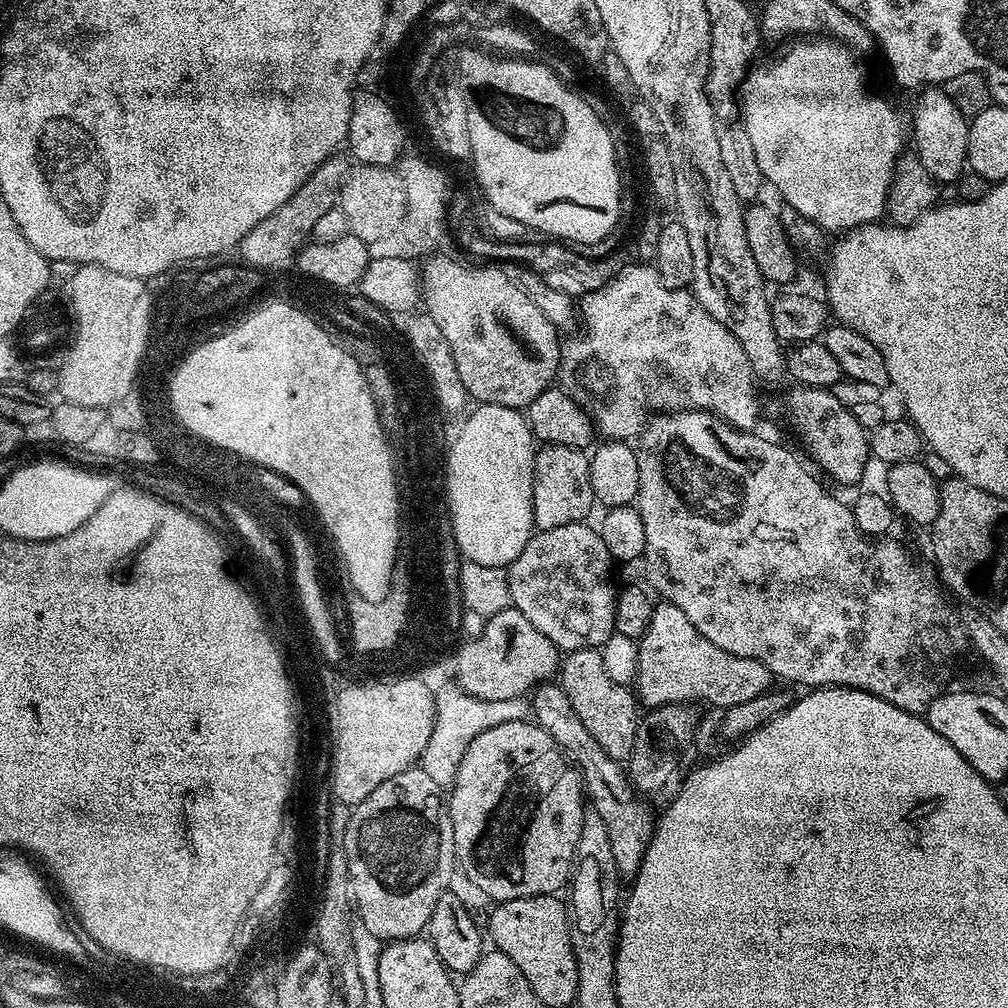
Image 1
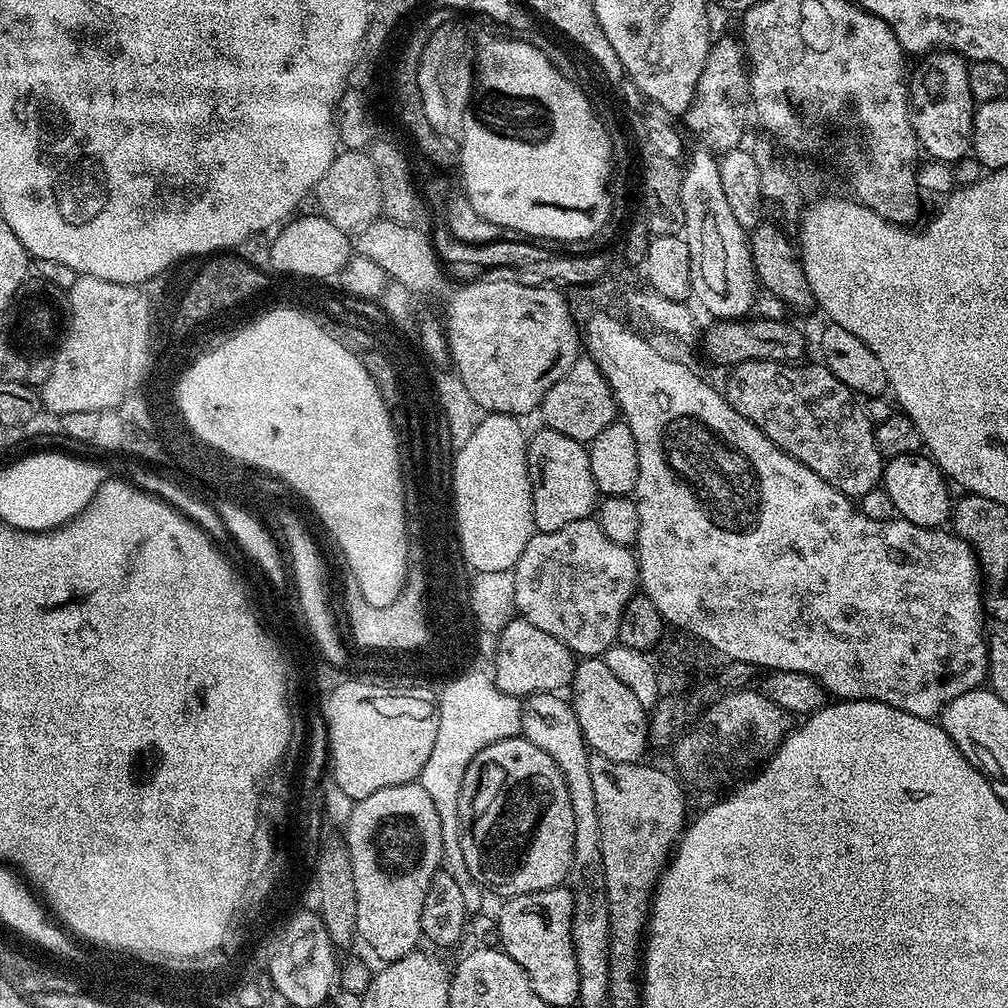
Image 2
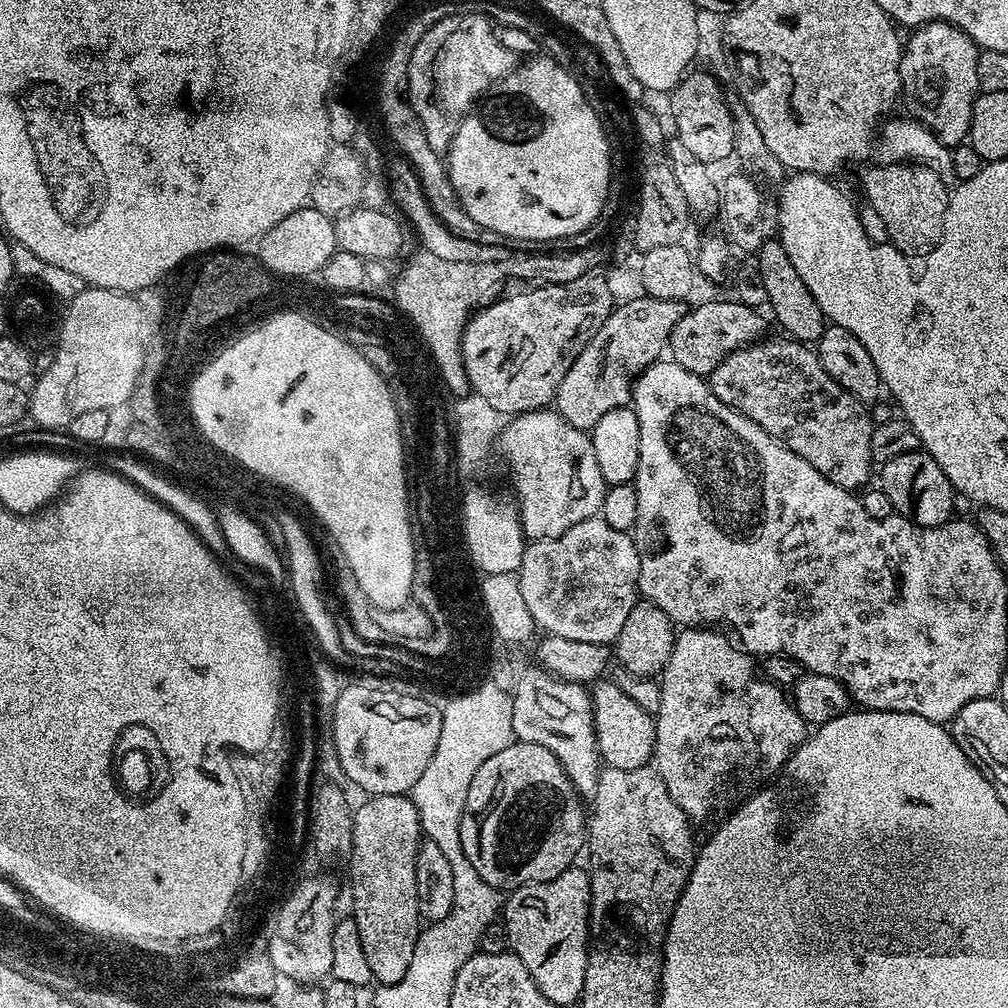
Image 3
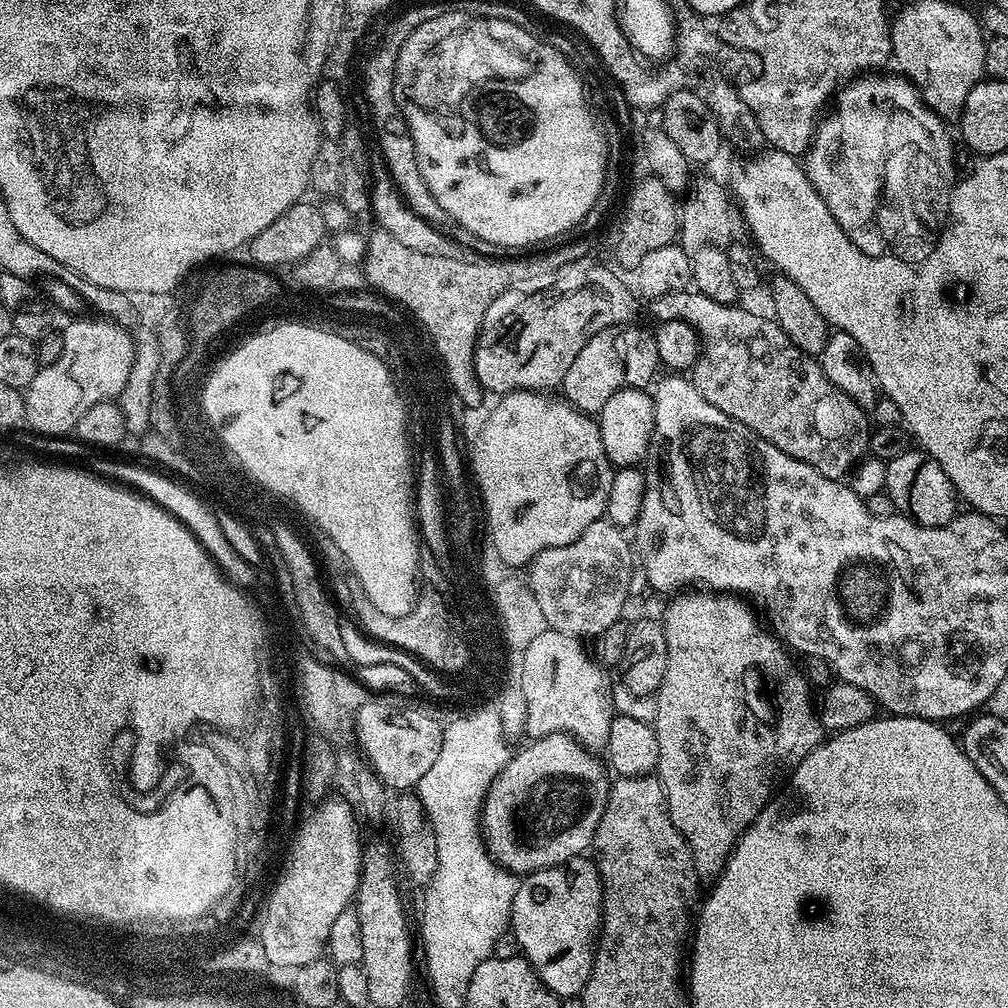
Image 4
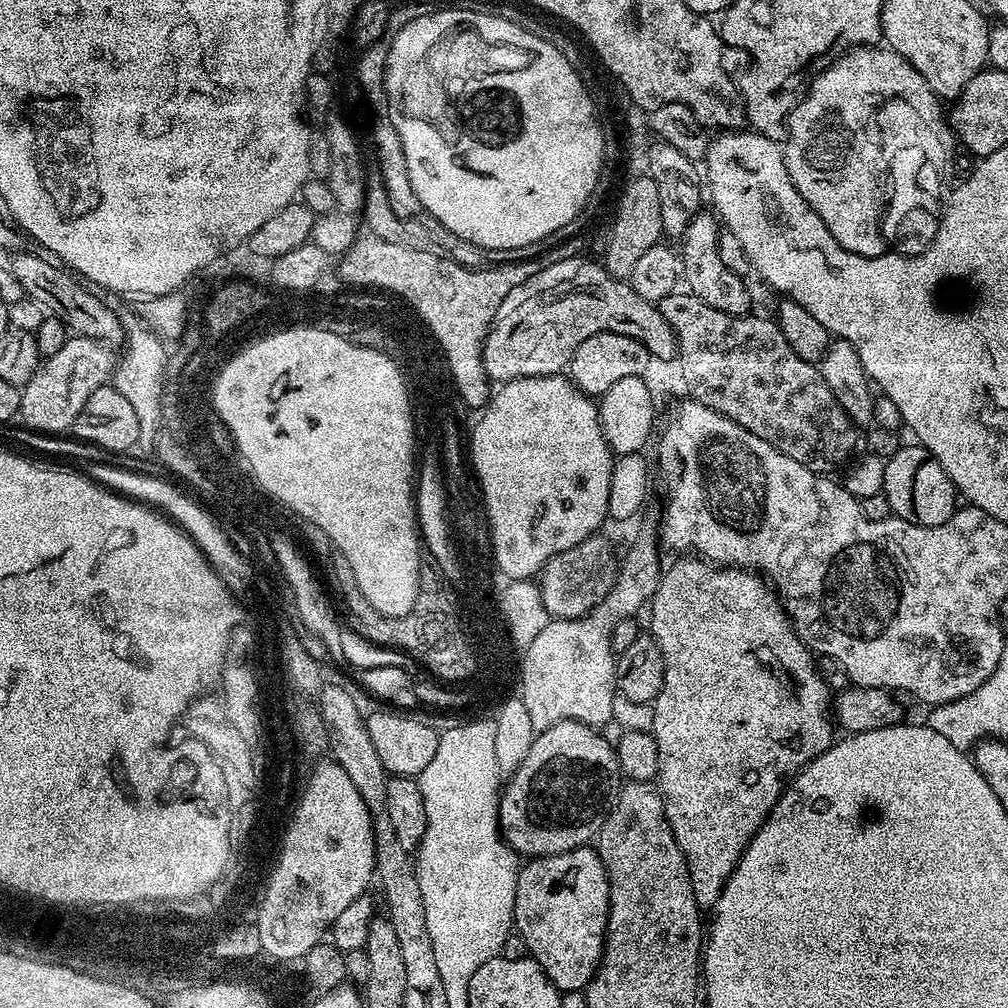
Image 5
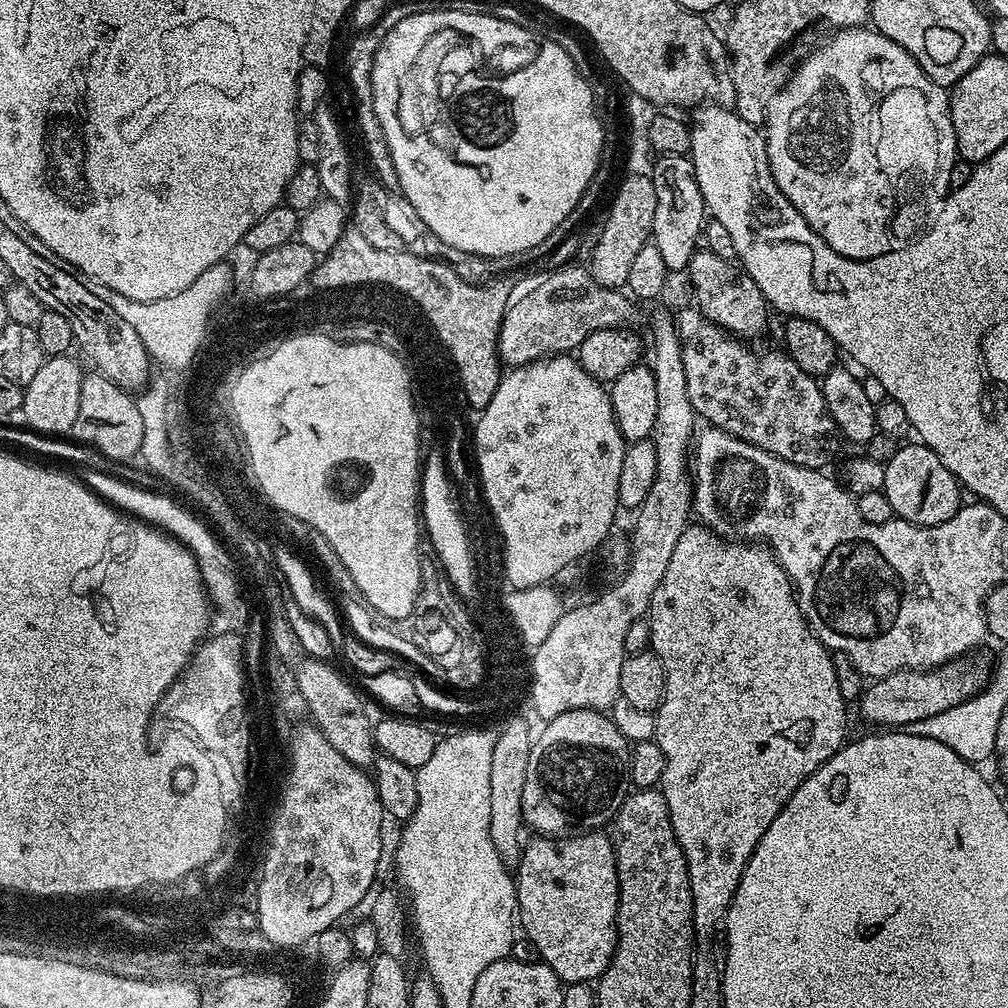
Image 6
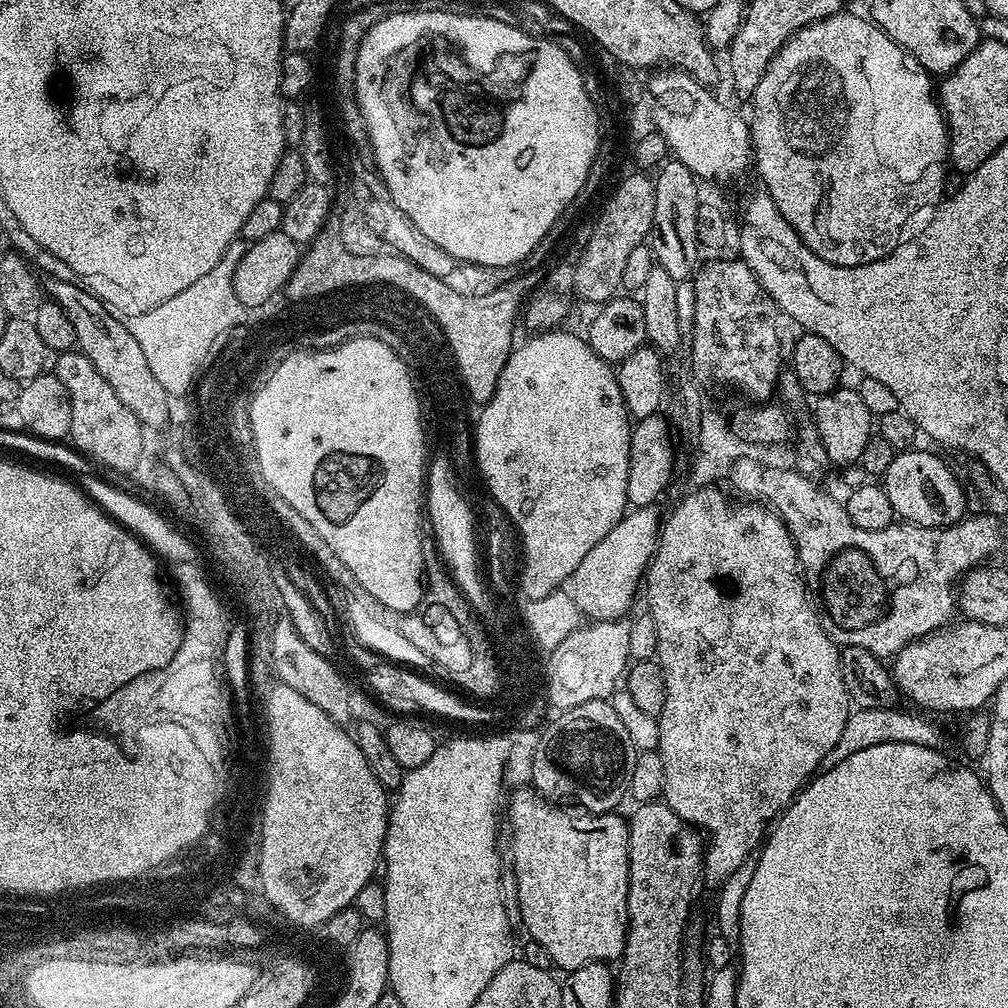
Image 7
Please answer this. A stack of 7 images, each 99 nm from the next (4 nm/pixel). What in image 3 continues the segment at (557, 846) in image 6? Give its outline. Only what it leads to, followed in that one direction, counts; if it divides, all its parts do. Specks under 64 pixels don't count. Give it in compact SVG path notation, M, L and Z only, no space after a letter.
M573 866L558 874L558 878L550 878L546 882L527 884L515 889L512 896L503 901L502 921L504 932L508 935L507 947L530 970L534 982L557 1006L575 1005L584 989L586 978L586 962L590 944L590 917L592 914L592 878L583 867Z

